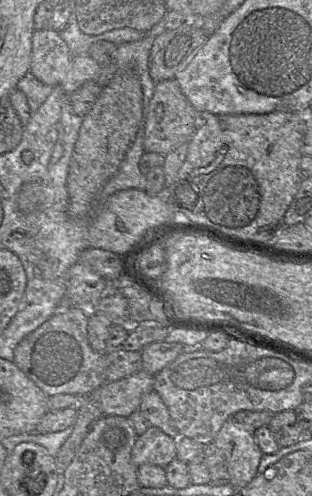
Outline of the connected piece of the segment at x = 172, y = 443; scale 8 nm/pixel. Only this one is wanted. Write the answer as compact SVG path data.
M150 426L136 439L131 453L134 465L152 464L165 468L177 457L177 440L158 427Z

